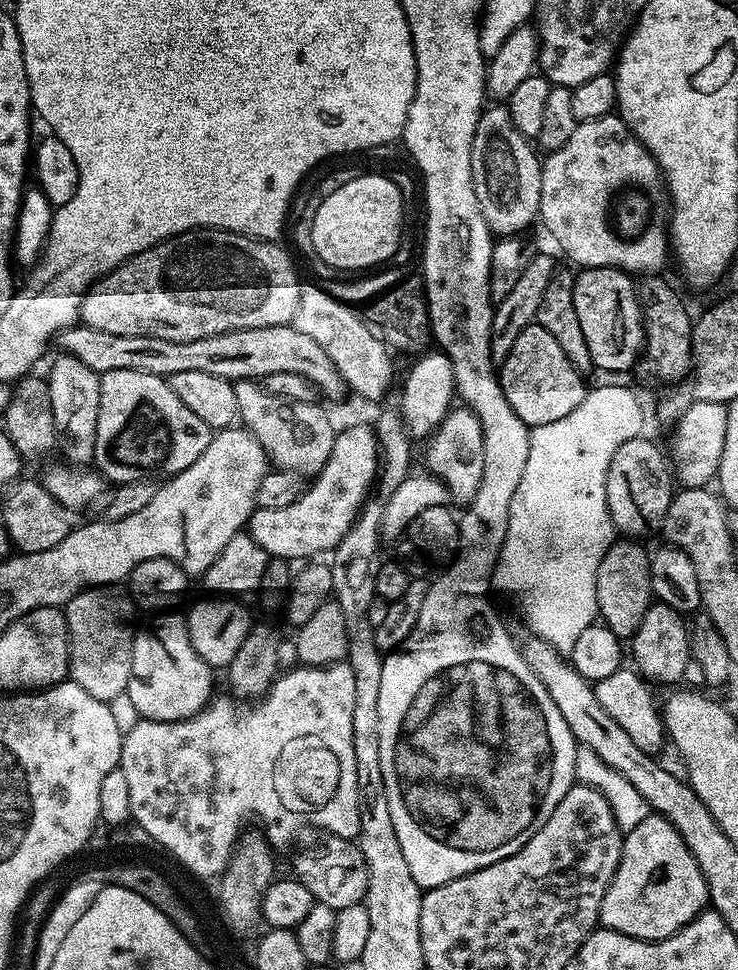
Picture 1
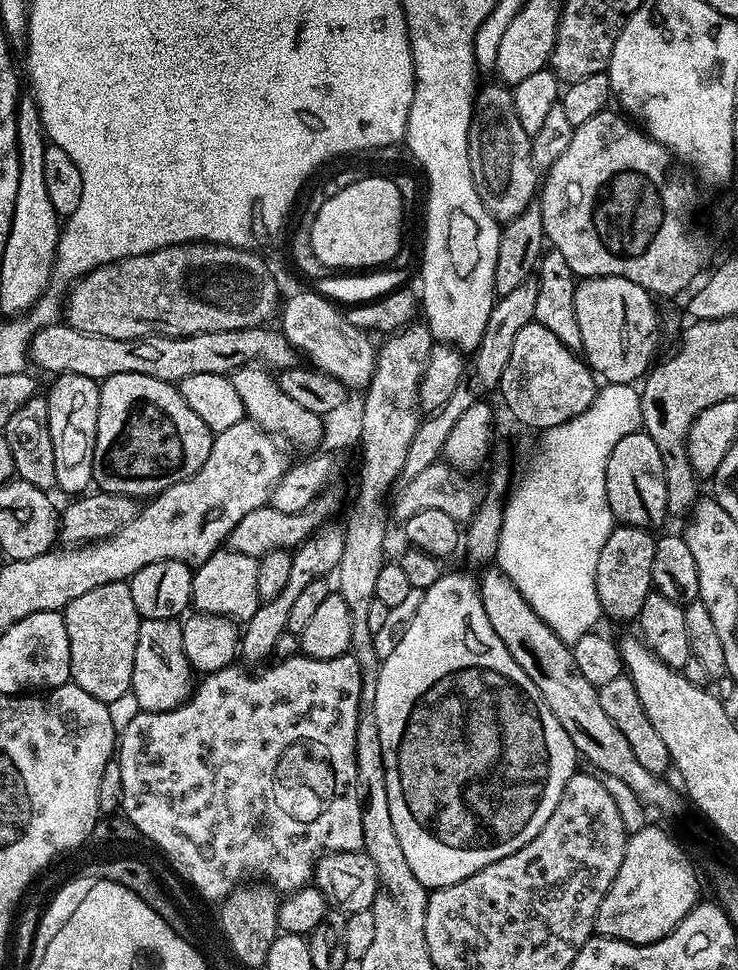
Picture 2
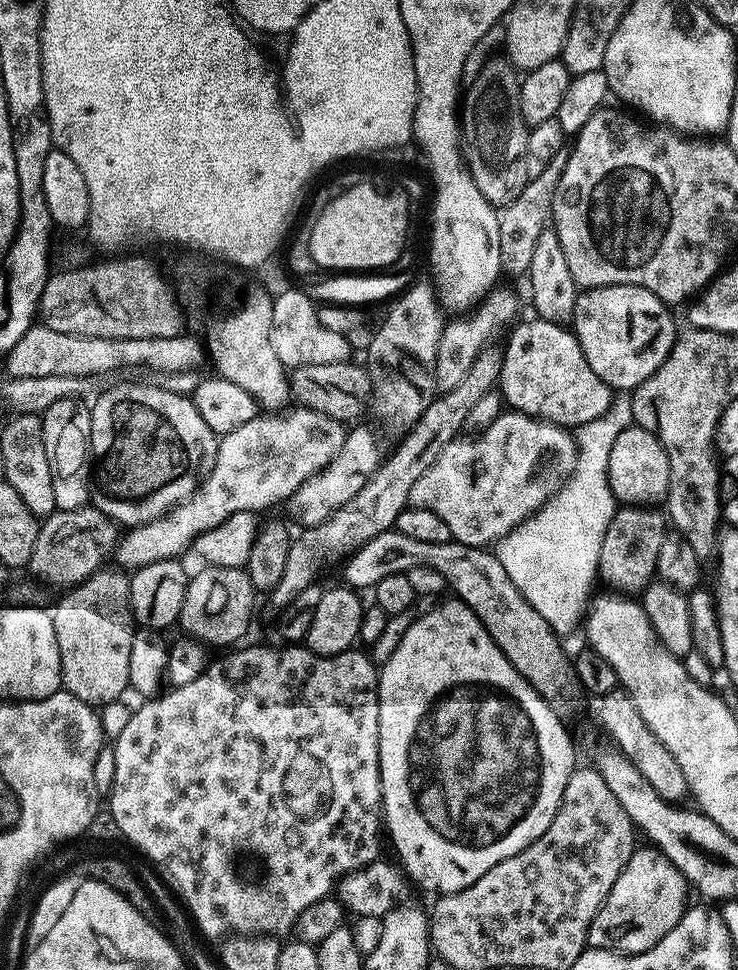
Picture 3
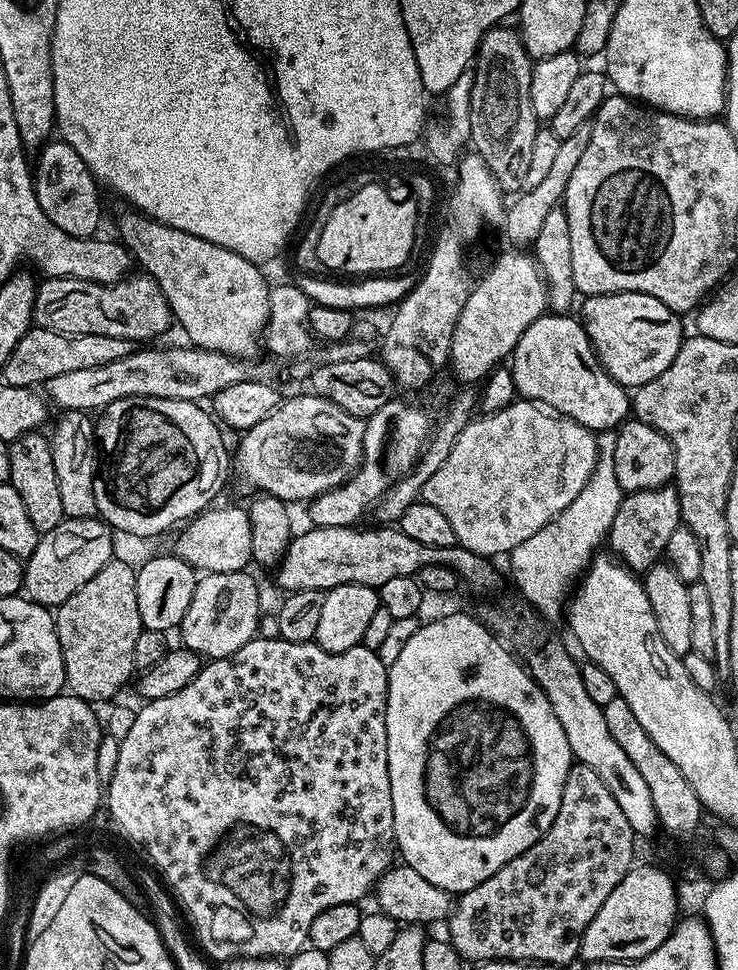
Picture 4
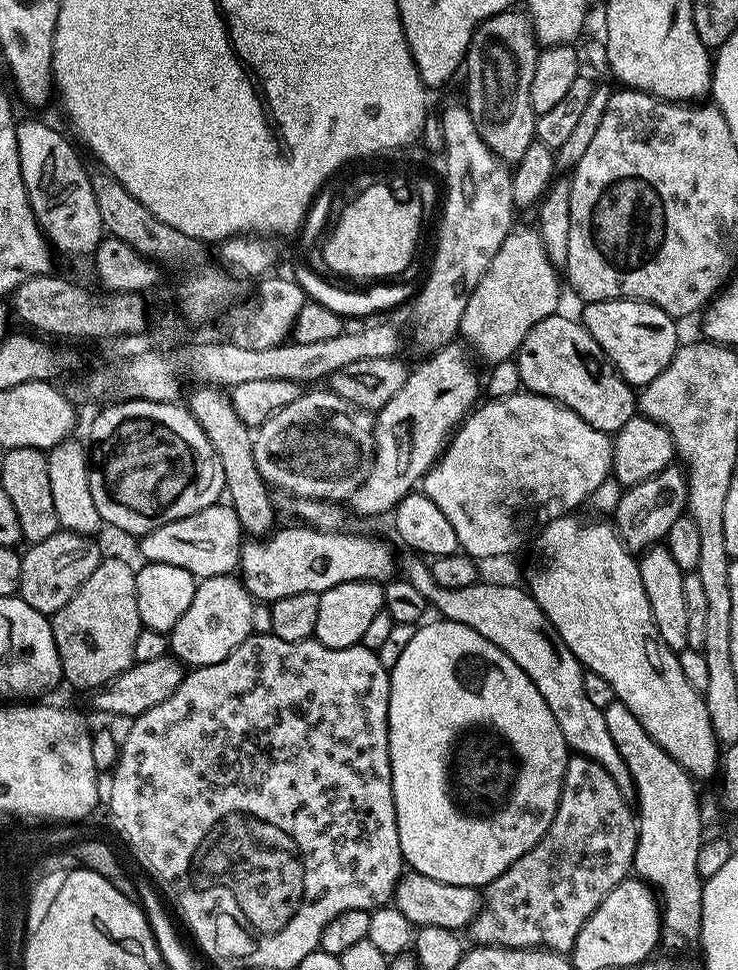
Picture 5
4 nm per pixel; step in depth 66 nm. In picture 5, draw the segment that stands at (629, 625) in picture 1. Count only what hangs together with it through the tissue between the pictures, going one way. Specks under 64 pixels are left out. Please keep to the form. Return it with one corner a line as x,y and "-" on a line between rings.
680,466
664,468
646,482
625,487
614,513
614,527
629,552
642,554
648,548
667,541
670,526
685,515
688,506
688,474

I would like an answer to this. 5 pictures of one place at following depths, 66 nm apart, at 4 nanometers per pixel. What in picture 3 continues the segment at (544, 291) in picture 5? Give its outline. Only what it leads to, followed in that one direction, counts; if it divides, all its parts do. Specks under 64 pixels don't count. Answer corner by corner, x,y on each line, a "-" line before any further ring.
497,286
480,301
478,307
471,314
451,319
445,323
436,359
436,387
441,393
454,390
454,386
458,386
458,382
462,382
462,378
466,378
470,366
474,366
476,356
489,347
491,340
488,339
495,334
496,328
502,327
504,319
511,312
518,311
519,308
520,304
516,301
515,294
508,288

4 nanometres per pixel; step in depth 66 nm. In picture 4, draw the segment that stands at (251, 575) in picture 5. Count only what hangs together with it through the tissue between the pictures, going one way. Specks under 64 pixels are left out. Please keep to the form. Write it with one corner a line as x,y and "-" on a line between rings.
349,526
347,528
309,527
309,532
293,535
284,558
275,569
274,575
278,583
284,587
285,593
301,592
307,588
327,590
343,584
361,584
380,589
382,582
390,582
390,578
416,576
422,566
441,564
454,570
465,585
477,584
480,588
492,588
499,582
500,576
491,559
479,556
459,546
435,548
422,546
422,542
414,542
414,538
406,538
399,527
376,526
380,528
364,528

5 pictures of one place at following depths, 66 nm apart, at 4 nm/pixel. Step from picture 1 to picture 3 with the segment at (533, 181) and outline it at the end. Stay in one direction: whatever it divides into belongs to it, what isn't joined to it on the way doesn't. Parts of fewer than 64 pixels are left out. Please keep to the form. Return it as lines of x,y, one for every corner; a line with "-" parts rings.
496,54
485,63
482,74
467,85
462,96
462,151
466,157
466,167
471,172
478,190
493,206
514,203
528,184
528,129
522,118
522,98
520,97
521,73
513,68
503,55

